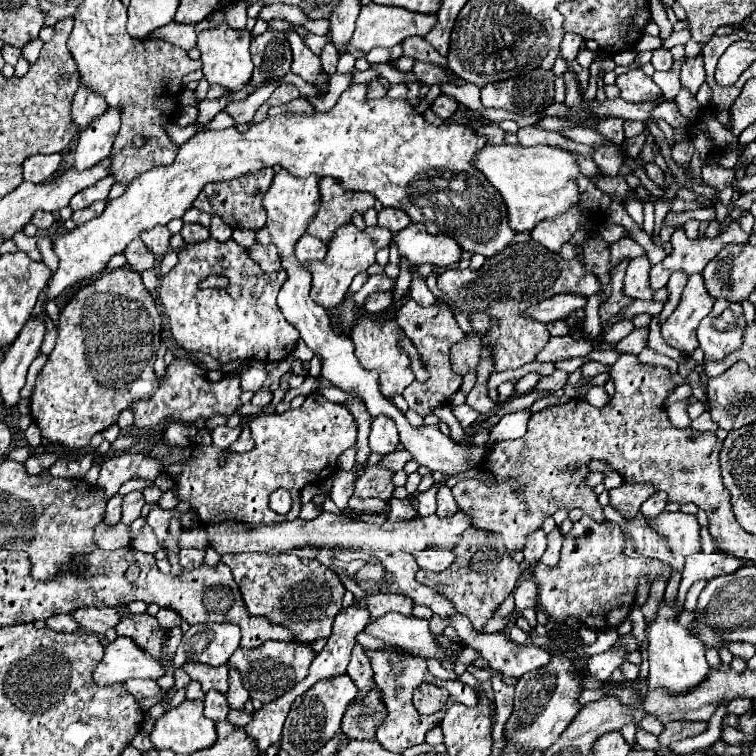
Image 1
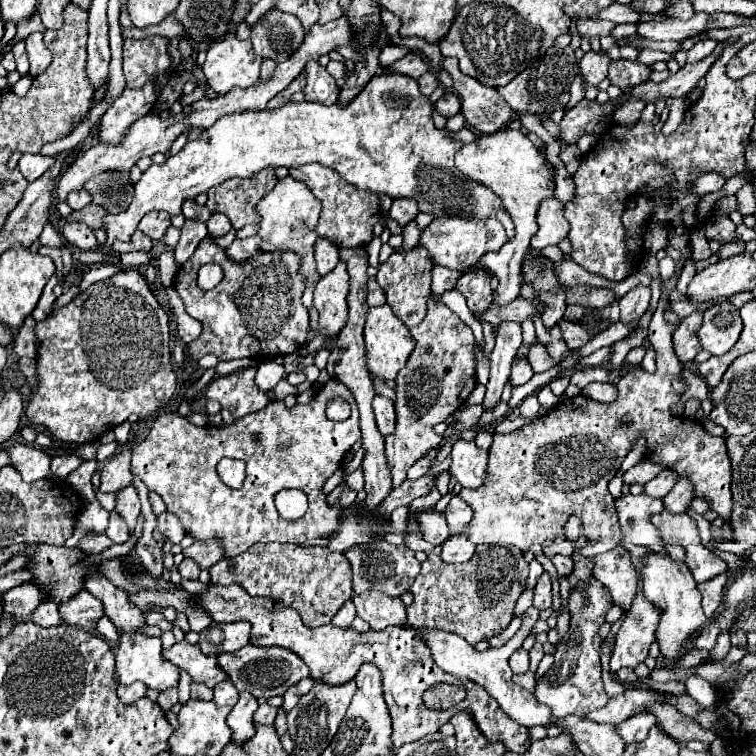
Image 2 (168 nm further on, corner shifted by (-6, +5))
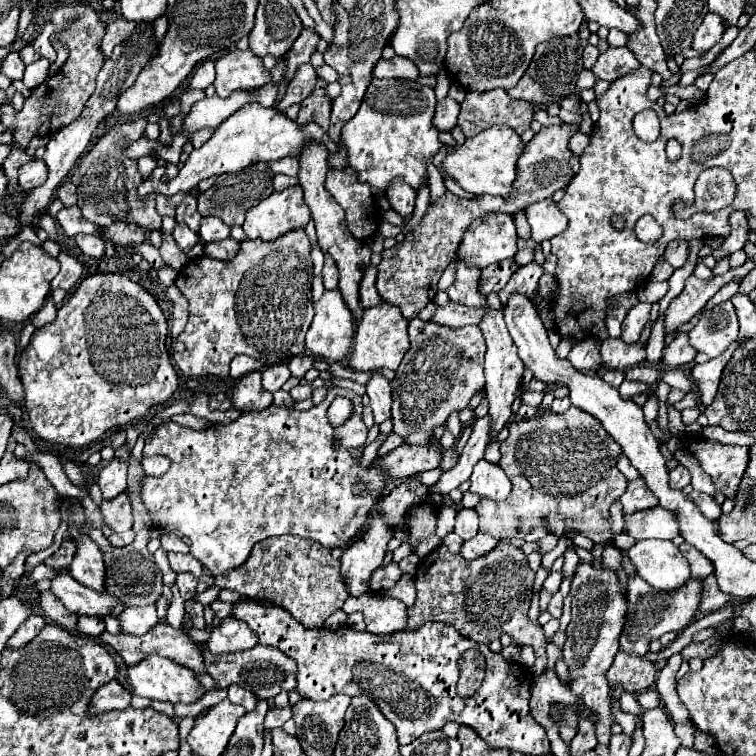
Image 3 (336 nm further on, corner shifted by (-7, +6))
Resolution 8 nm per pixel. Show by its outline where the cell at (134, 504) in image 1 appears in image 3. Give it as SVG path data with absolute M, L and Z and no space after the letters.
M126 492L116 496L114 500L104 500L100 504L100 510L104 516L104 524L112 532L126 532L132 528L132 506Z

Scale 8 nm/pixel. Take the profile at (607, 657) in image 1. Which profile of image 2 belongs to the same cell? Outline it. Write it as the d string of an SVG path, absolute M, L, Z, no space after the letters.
M639 593L631 607L627 609L625 621L617 631L617 641L613 647L613 655L609 659L611 671L619 671L621 667L637 667L649 655L649 645L655 641L659 611L647 603L645 595Z

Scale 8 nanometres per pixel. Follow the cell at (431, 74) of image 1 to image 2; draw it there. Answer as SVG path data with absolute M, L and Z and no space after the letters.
M407 53L403 59L395 61L389 69L409 75L413 79L419 79L423 73L427 73L427 63L423 61L423 57L419 53Z

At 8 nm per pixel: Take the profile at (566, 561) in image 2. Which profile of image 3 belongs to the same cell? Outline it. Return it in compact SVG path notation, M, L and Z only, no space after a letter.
M578 564L572 586L570 586L570 596L572 596L572 620L566 628L566 644L564 644L564 662L570 670L570 688L576 692L576 696L580 698L580 704L592 708L598 714L598 722L596 722L596 737L599 743L609 745L612 732L612 724L614 724L614 714L610 710L610 688L608 688L608 680L604 678L604 672L608 672L608 668L612 666L614 656L620 650L618 638L624 626L624 618L626 618L626 608L628 608L628 600L626 600L626 590L622 588L618 576L612 570L604 570L604 568L594 568L590 564Z

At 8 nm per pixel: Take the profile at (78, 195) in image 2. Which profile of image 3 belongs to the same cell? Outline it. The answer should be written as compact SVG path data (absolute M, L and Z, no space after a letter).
M62 182L56 190L56 198L64 204L64 206L74 206L76 204L76 186L72 182Z

